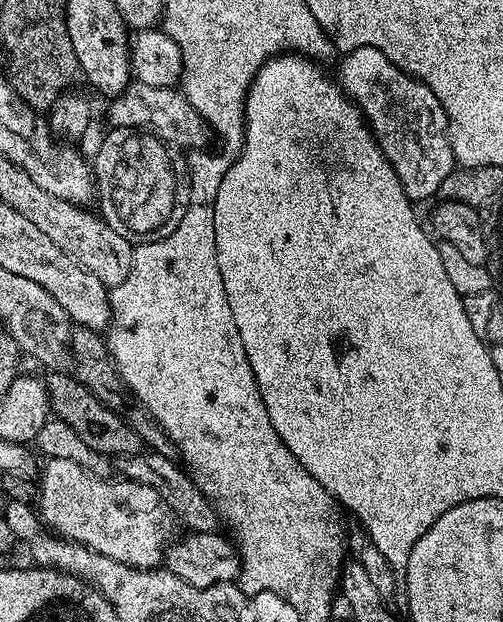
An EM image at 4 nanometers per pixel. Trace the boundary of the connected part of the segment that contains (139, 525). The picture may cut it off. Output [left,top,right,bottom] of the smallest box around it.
[38,458,178,567]

